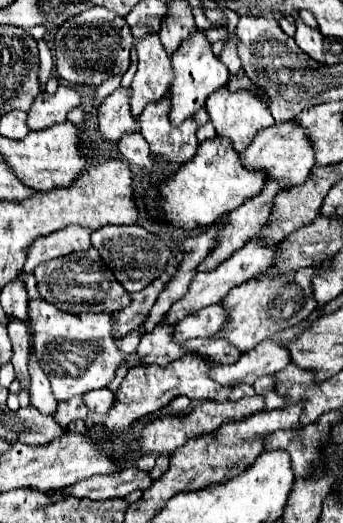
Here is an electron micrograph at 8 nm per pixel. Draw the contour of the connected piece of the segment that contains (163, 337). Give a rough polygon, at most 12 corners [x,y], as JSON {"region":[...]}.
{"region":[[159,324],[141,336],[143,364],[165,366],[183,356],[169,340],[173,326]]}

